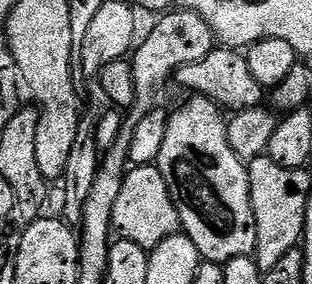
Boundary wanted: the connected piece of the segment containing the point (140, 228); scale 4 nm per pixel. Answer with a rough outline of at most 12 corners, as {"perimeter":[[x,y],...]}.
{"perimeter":[[129,167],[115,235],[149,250],[181,231],[166,178]]}

